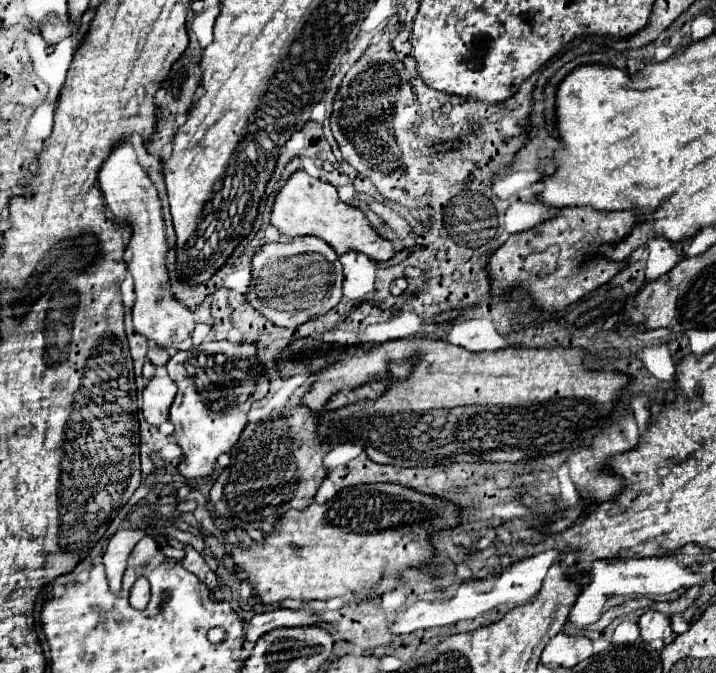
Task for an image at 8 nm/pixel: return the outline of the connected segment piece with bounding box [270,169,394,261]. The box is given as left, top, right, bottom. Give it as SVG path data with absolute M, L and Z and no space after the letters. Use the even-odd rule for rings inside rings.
M304 169L294 171L288 181L278 191L272 211L270 211L270 223L282 233L282 235L314 235L324 239L332 249L342 255L346 251L360 251L376 261L386 261L394 255L394 247L390 241L382 239L368 223L364 213L358 207L346 205L338 199L336 187L330 183L324 183L316 177L310 177Z

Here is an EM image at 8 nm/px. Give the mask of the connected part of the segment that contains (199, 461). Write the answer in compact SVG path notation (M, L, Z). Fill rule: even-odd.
M210 341L190 351L178 351L176 355L170 357L166 369L170 379L178 385L178 393L170 407L170 423L174 425L174 439L182 449L182 459L176 465L176 471L186 479L208 477L214 471L218 455L230 451L236 445L246 425L246 413L252 401L262 399L268 393L266 371L262 363L258 363L256 359L254 343L228 343L228 341Z

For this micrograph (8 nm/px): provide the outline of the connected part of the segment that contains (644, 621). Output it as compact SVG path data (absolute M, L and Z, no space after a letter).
M646 611L640 617L638 627L640 627L640 637L646 643L656 641L656 639L670 639L670 635L672 635L670 619L658 611Z

